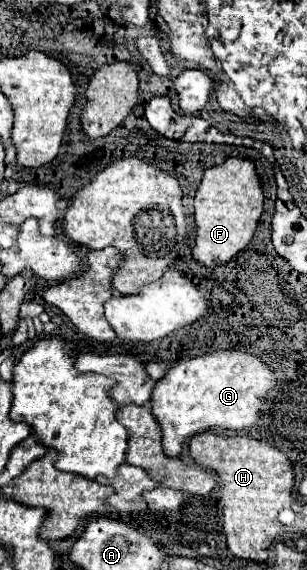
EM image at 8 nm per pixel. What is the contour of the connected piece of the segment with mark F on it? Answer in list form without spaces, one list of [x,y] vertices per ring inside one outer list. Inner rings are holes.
[[[227,159],[223,165],[205,171],[195,193],[195,227],[197,237],[193,245],[193,259],[199,265],[225,265],[233,255],[247,247],[257,221],[263,211],[263,191],[255,175],[255,165],[247,159]]]

